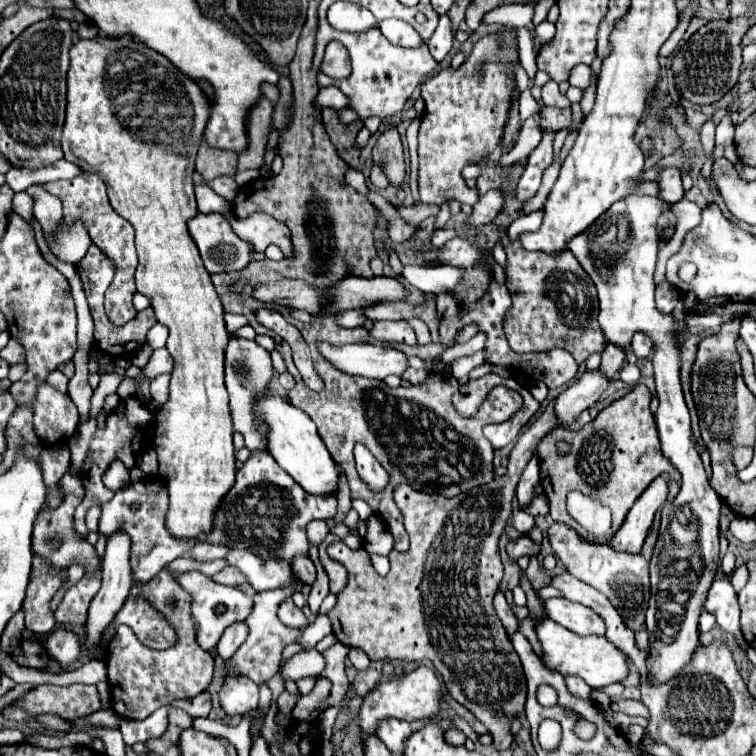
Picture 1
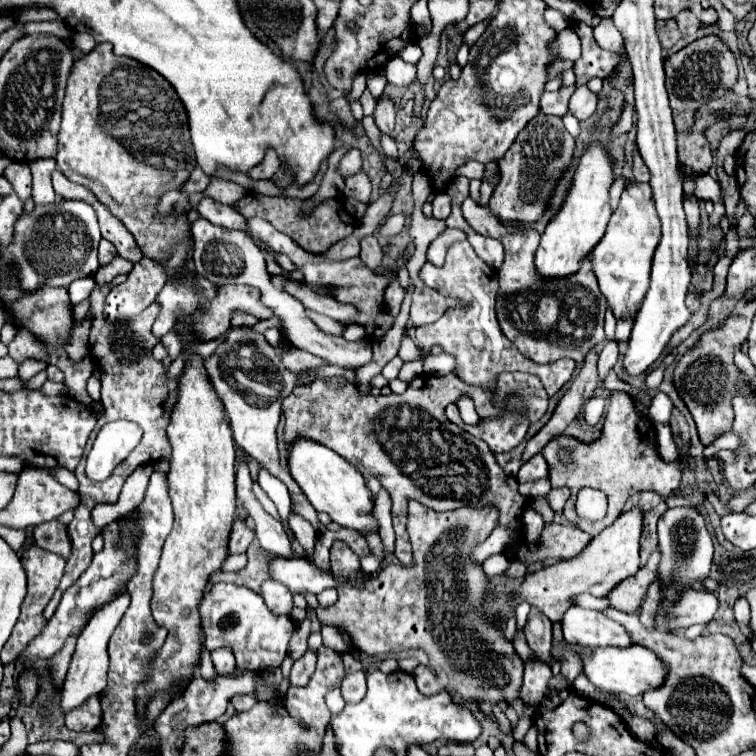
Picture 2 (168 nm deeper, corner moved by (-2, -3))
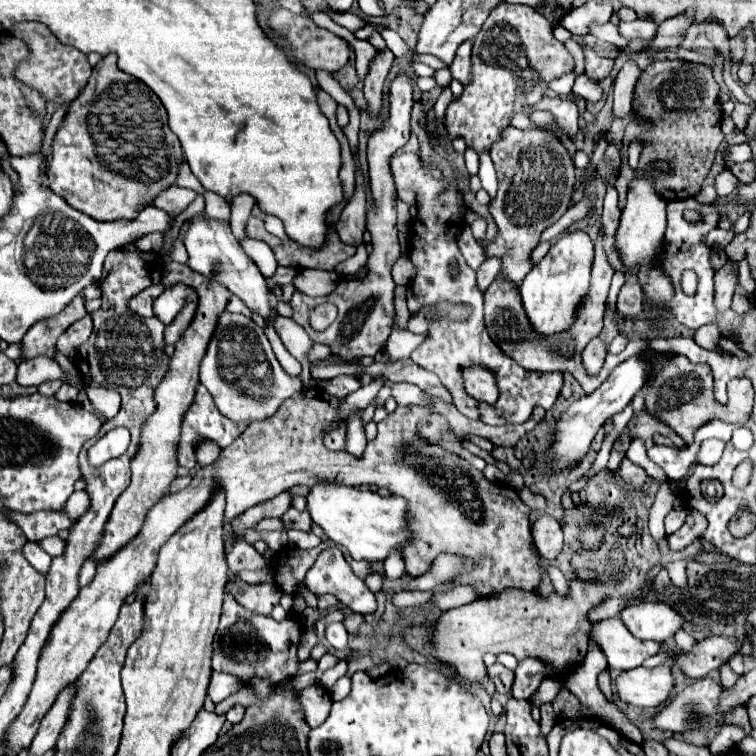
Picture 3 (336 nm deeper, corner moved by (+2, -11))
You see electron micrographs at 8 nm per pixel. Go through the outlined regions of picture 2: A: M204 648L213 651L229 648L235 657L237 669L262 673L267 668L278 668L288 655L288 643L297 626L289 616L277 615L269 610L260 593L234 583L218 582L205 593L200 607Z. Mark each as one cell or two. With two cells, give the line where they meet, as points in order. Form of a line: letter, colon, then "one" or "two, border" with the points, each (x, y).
A: one

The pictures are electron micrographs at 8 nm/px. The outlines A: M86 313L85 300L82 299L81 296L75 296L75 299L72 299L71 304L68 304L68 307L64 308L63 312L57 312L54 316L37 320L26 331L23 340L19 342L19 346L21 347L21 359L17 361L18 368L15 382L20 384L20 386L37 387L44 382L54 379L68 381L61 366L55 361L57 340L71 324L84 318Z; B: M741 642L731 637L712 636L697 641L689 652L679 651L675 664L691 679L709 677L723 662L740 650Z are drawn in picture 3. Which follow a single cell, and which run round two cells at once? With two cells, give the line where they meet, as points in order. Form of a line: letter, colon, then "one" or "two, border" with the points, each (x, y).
A: two, border (20, 360), (30, 359), (40, 354), (54, 360)
B: one

